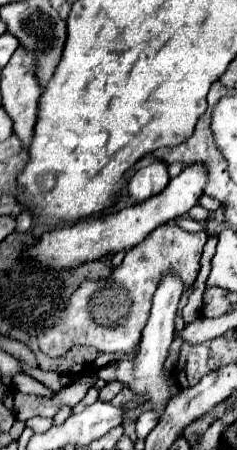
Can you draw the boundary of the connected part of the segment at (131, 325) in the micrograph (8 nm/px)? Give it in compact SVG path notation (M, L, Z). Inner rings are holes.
M174 223L156 227L142 243L126 251L122 265L114 267L108 279L86 279L76 289L66 313L62 313L62 321L40 333L40 349L50 357L60 357L74 343L92 343L104 353L132 353L138 347L142 329L148 321L152 293L158 287L162 273L174 271L184 281L184 291L188 290L200 271L200 257L206 239L206 231L188 233Z

